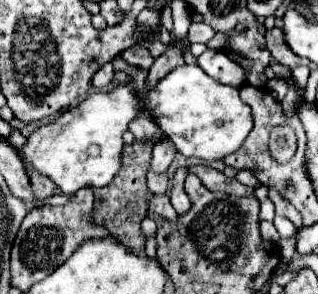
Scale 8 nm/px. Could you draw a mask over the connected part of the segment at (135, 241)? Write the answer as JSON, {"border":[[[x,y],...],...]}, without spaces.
{"border":[[[134,141],[132,145],[126,145],[122,153],[122,169],[116,175],[116,183],[110,183],[102,189],[94,189],[94,223],[108,227],[108,231],[112,231],[112,235],[118,237],[120,243],[124,243],[134,255],[144,255],[144,235],[140,231],[140,221],[146,217],[146,201],[152,197],[146,187],[152,145],[154,143],[144,141]]]}

